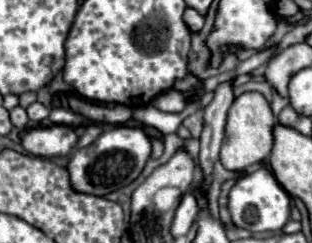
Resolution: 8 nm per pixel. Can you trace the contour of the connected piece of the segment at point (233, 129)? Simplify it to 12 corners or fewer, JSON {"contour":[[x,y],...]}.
{"contour":[[259,92],[229,108],[221,164],[237,172],[267,158],[275,116]]}

